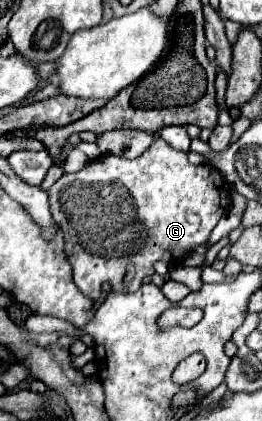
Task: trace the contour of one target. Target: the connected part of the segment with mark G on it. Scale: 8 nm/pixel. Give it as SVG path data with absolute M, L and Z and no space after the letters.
M155 137L155 141L149 145L149 149L135 157L135 159L125 159L125 157L115 157L115 155L103 155L95 161L89 161L81 171L77 173L63 173L63 177L53 183L49 189L47 189L47 195L49 195L49 207L51 207L51 215L55 219L55 223L59 225L61 233L65 235L65 253L69 255L69 263L73 267L73 279L75 279L75 285L81 289L83 295L91 297L91 299L99 299L101 297L101 285L103 283L111 283L113 287L113 293L115 291L123 291L123 293L129 293L129 291L137 291L141 287L141 281L143 277L149 277L153 275L153 265L155 261L163 259L167 261L169 265L177 265L183 261L183 257L189 253L191 247L195 245L205 245L211 231L215 229L215 225L219 223L219 219L227 213L227 207L229 207L229 183L223 179L223 175L211 167L211 165L191 165L187 161L187 153L183 151L177 151L173 149L165 139L161 137Z

